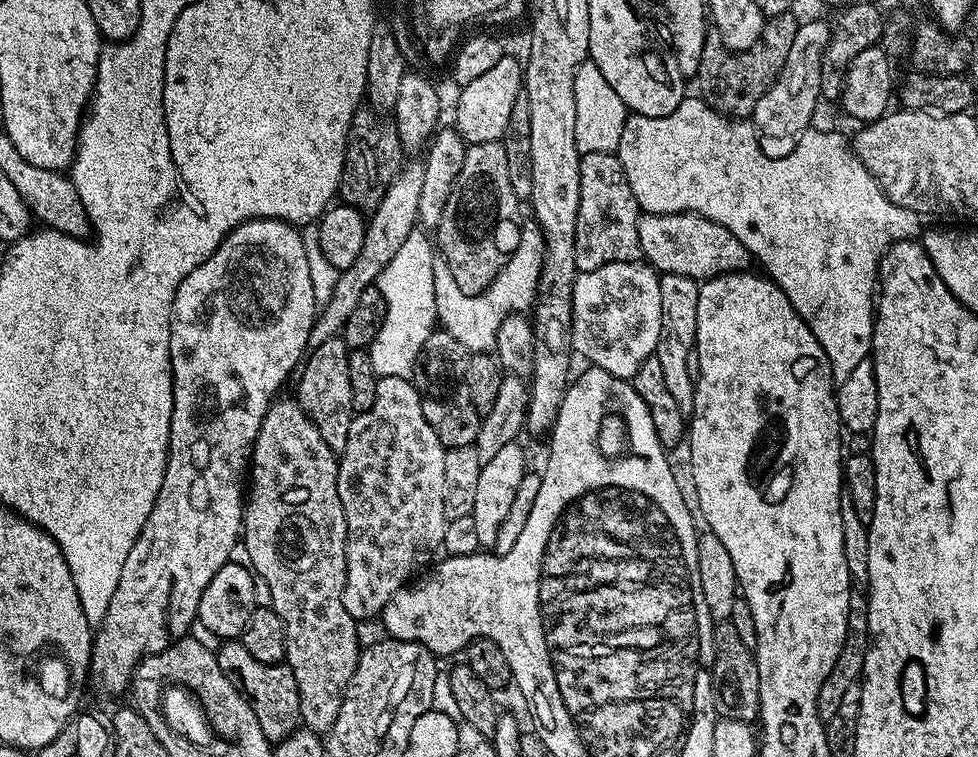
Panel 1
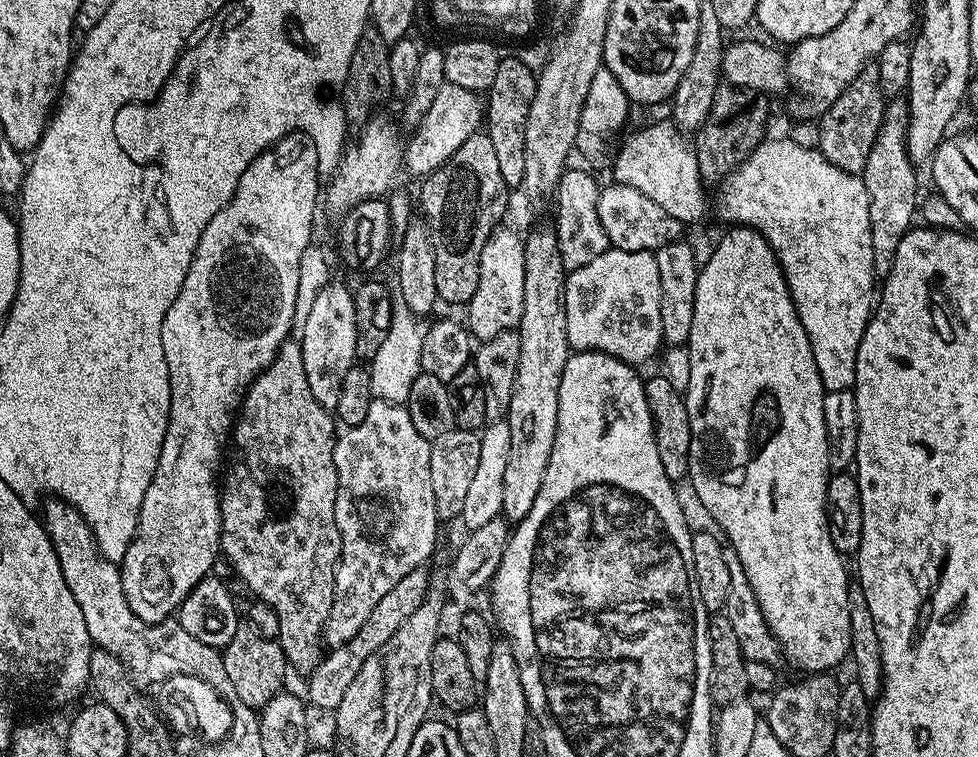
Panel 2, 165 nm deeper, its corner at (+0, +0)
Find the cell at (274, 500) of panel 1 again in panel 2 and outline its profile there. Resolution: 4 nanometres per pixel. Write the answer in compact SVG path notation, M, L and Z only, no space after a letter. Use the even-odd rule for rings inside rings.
M291 338L284 341L284 345L278 350L274 362L262 370L262 374L253 384L248 385L248 393L244 395L244 403L240 405L240 411L234 421L234 431L230 440L236 443L236 453L232 456L232 465L228 468L228 477L222 480L220 493L220 551L232 563L232 568L244 579L244 584L253 592L255 599L261 604L269 604L278 614L278 639L284 657L293 669L296 668L303 674L309 674L319 666L321 657L326 652L324 639L324 623L330 614L330 606L334 602L334 590L336 589L336 565L340 562L340 531L334 518L334 502L336 501L336 487L338 486L338 474L334 466L334 446L338 435L338 424L333 413L310 394L310 382L306 382L306 362L302 362L302 346L298 340Z

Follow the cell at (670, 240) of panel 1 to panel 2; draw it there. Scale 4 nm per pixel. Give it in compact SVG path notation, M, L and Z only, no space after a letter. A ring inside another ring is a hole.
M609 183L609 188L605 187L598 198L598 218L602 222L602 230L606 230L608 243L611 247L621 248L627 252L650 252L655 253L656 249L666 246L671 240L679 240L682 236L682 225L674 214L666 214L658 202L646 198L646 194L641 194L625 184Z

